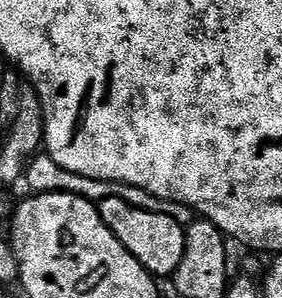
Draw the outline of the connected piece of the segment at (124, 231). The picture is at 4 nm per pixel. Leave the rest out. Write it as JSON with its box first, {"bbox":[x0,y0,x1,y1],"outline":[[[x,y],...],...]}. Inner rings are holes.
{"bbox":[97,198,187,278],"outline":[[[122,198],[98,201],[97,207],[105,226],[109,226],[109,230],[122,242],[125,250],[129,250],[129,254],[133,254],[133,258],[141,262],[141,266],[145,266],[156,278],[174,277],[177,266],[181,266],[181,254],[185,254],[187,234],[184,225],[173,222],[173,218],[165,214],[137,210]]]}

